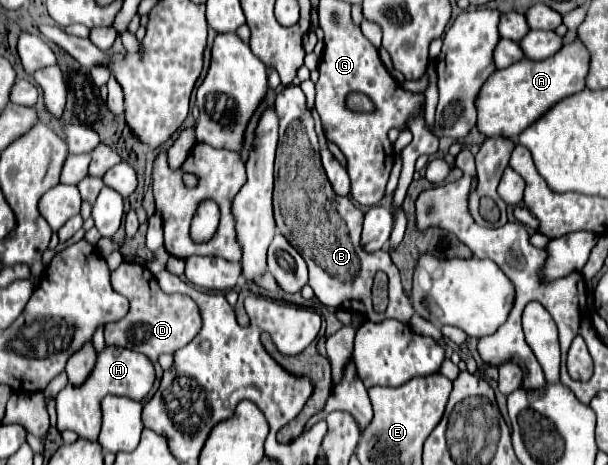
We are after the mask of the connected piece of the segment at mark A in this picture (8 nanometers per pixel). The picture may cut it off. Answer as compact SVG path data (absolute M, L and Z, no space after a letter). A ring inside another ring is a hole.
M576 39L572 45L562 47L556 55L544 61L516 61L506 69L496 69L488 81L480 87L476 105L476 129L484 137L506 137L516 139L532 121L546 113L556 101L584 89L584 77L588 75L588 49Z

